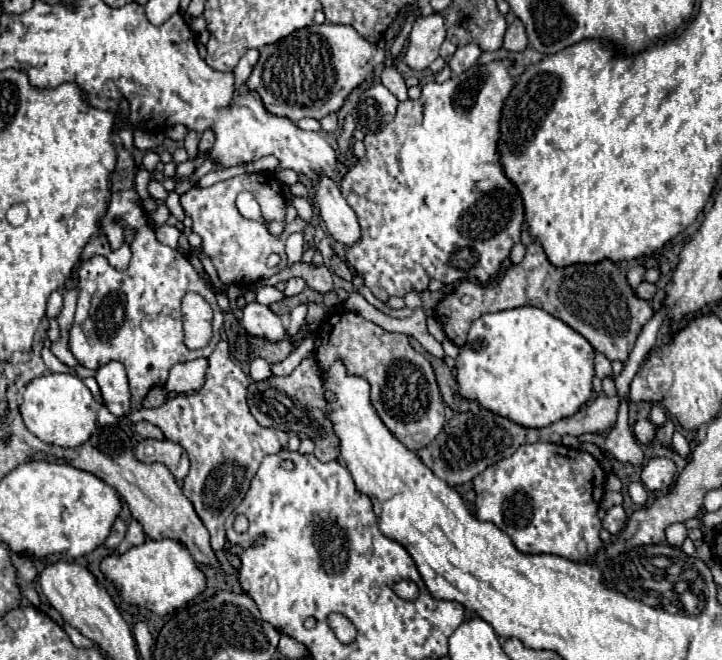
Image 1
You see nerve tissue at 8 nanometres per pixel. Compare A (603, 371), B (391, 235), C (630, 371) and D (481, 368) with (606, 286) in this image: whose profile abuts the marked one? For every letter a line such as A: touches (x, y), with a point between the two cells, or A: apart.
A: touches (603, 355)
B: touches (478, 281)
C: touches (637, 337)
D: touches (535, 307)

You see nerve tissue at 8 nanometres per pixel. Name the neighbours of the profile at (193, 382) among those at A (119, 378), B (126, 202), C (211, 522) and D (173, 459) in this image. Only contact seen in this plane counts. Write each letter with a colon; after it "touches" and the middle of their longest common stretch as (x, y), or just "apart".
A: apart
B: touches (181, 362)
C: touches (203, 382)
D: apart

